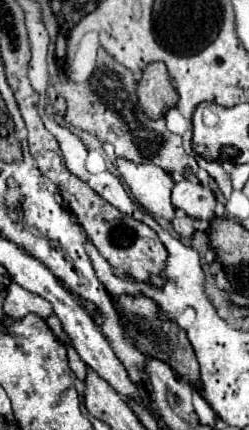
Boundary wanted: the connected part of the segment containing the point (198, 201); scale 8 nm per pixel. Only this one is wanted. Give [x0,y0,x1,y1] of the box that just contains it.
[173,180,217,220]

